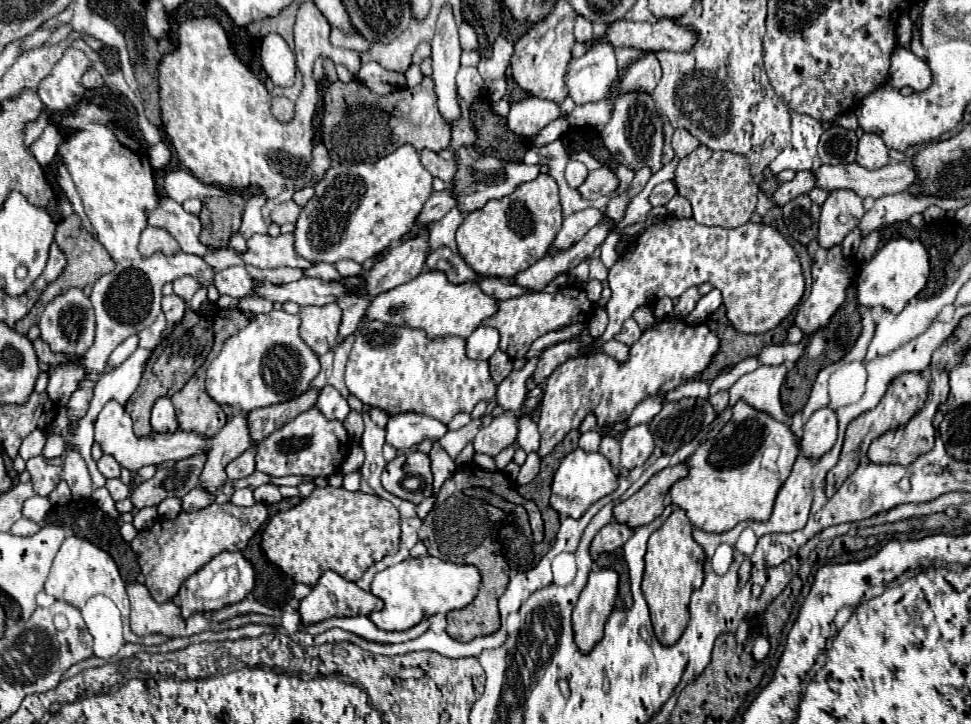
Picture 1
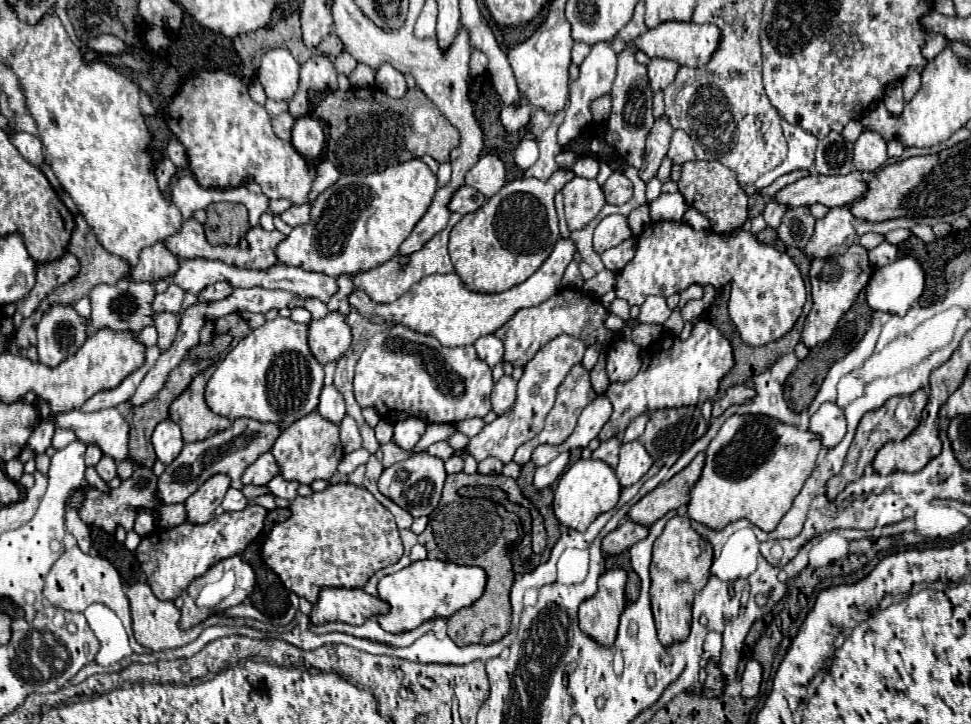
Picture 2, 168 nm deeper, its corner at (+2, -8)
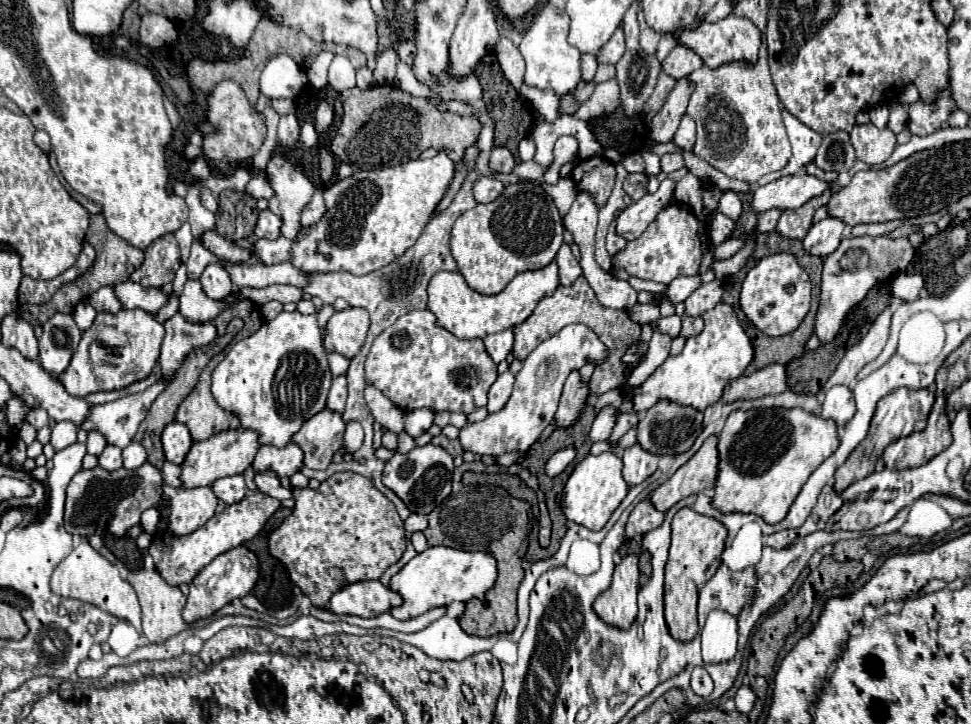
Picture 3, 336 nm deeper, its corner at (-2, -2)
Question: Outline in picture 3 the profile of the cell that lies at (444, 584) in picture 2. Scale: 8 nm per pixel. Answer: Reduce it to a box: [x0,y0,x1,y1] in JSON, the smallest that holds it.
[389,546,497,620]

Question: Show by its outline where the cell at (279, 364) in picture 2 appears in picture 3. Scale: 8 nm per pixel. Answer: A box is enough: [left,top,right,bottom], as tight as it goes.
[211,310,331,448]

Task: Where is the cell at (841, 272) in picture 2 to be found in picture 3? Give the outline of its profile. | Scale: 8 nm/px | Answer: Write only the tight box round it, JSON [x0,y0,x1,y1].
[815,238,913,342]

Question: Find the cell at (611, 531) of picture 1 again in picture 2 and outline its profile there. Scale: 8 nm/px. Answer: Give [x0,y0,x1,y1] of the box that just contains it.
[601,522,647,556]

